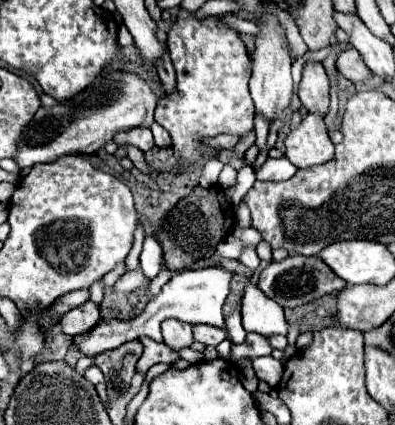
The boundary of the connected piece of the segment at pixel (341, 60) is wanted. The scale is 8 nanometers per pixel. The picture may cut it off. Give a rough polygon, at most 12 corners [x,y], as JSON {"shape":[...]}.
{"shape":[[356,49],[340,53],[336,67],[346,79],[364,83],[372,77]]}

